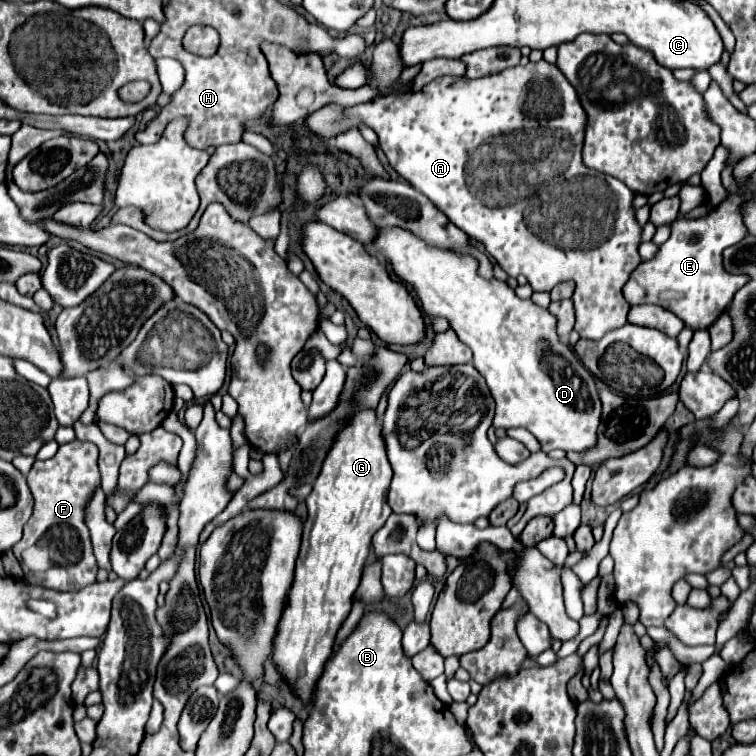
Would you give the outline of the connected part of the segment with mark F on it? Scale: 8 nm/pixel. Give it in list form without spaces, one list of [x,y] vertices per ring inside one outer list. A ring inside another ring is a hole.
[[[74,440],[62,444],[50,460],[36,460],[28,472],[28,488],[34,496],[34,514],[24,526],[24,536],[12,548],[22,564],[24,580],[54,590],[80,590],[96,582],[96,558],[92,554],[88,526],[84,522],[84,506],[100,488],[98,448],[92,442]],[[34,548],[34,558],[24,560],[22,554]]]

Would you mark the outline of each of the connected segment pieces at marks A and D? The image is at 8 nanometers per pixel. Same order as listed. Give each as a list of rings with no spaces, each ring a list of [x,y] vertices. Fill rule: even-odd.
[[[546,60],[536,62],[534,70],[536,74],[520,74],[520,66],[516,66],[474,80],[466,76],[442,76],[416,94],[390,94],[348,108],[338,104],[322,106],[304,120],[304,126],[324,140],[332,140],[352,128],[360,130],[362,124],[372,128],[390,166],[418,192],[422,192],[440,212],[444,212],[454,226],[470,238],[482,242],[486,252],[508,276],[516,278],[518,274],[524,274],[536,292],[550,292],[552,286],[564,280],[574,280],[574,330],[582,338],[600,340],[608,330],[620,328],[628,322],[626,316],[630,304],[622,296],[622,286],[628,282],[632,270],[642,262],[638,256],[640,226],[632,208],[634,194],[616,178],[582,164],[586,114],[578,102],[576,90],[564,74]],[[536,78],[552,78],[560,86],[558,116],[528,118],[522,112],[526,86]],[[504,134],[516,134],[516,138],[522,136],[522,140],[528,140],[528,160],[524,148],[520,152],[514,150],[514,172],[510,166],[508,174],[508,178],[514,176],[514,184],[500,184],[500,196],[486,196],[490,182],[486,180],[476,186],[466,164],[476,148],[494,136]],[[572,178],[600,178],[600,182],[608,182],[608,186],[612,186],[612,194],[616,194],[612,238],[608,238],[608,242],[600,242],[596,250],[556,250],[556,246],[540,242],[540,238],[528,230],[528,222],[524,222],[524,206],[528,206],[528,198],[536,198],[544,186],[560,186],[560,182],[572,182]]]
[[[398,226],[378,230],[378,238],[372,242],[372,246],[386,256],[400,282],[414,288],[420,310],[430,318],[446,318],[460,342],[472,350],[472,364],[484,376],[492,396],[496,398],[494,428],[522,426],[540,440],[544,452],[554,448],[580,452],[596,444],[596,428],[600,424],[602,404],[594,376],[584,368],[580,358],[564,342],[560,342],[556,334],[556,318],[548,310],[536,306],[532,300],[520,300],[506,282],[482,278],[478,274],[478,262],[470,254],[428,246],[422,238],[406,228]]]

